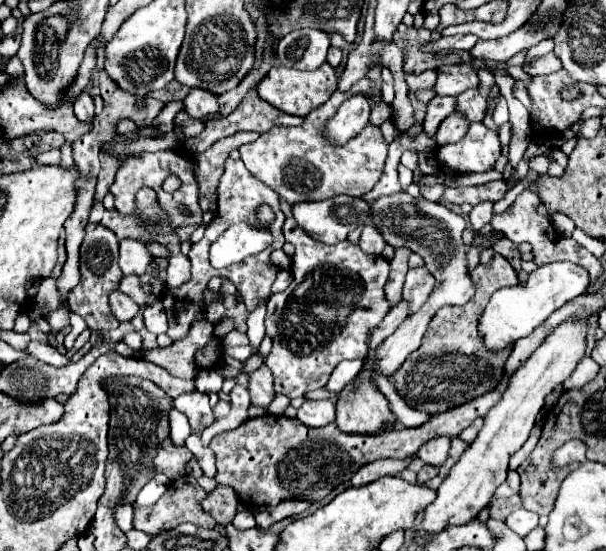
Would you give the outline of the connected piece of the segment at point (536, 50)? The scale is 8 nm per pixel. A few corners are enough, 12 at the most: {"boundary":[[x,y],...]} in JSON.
{"boundary":[[552,39],[540,41],[528,51],[526,61],[554,49]]}

